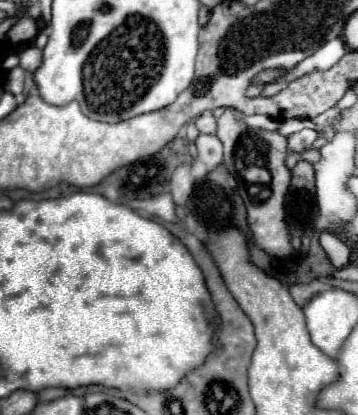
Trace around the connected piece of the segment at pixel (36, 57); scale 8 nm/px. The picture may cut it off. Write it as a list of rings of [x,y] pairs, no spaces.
[[[29,45],[27,49],[23,49],[21,51],[21,67],[25,69],[25,71],[37,71],[37,67],[41,65],[41,49],[39,47],[35,47],[35,45]]]

